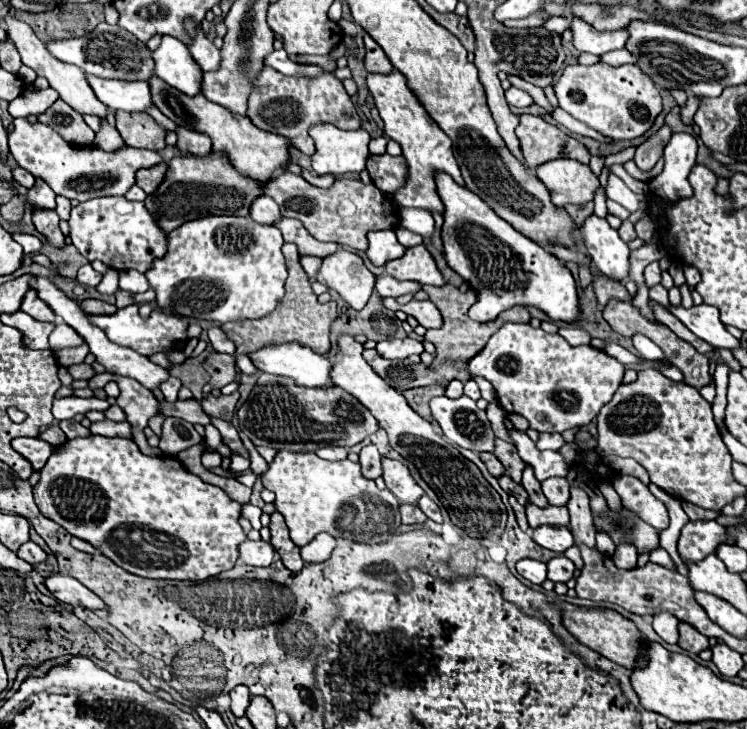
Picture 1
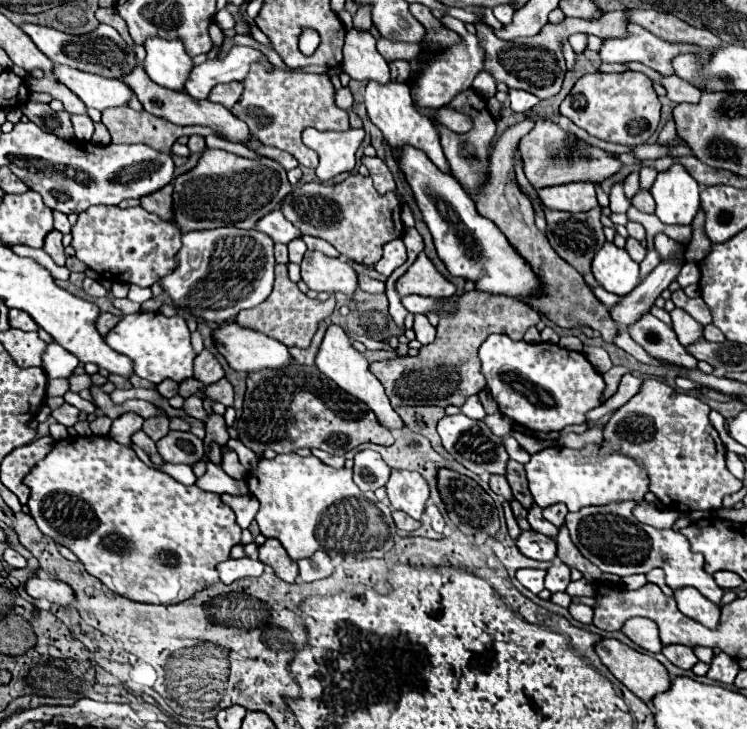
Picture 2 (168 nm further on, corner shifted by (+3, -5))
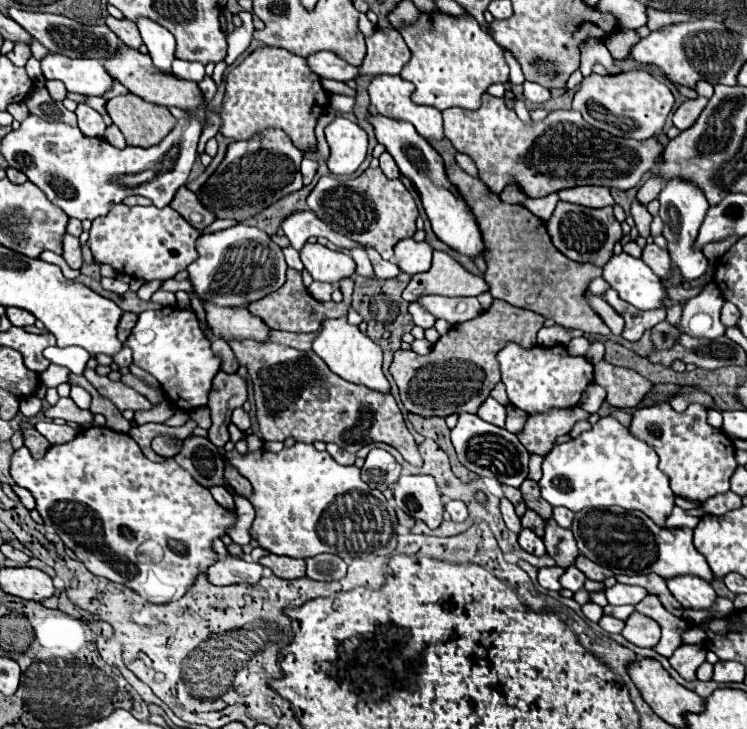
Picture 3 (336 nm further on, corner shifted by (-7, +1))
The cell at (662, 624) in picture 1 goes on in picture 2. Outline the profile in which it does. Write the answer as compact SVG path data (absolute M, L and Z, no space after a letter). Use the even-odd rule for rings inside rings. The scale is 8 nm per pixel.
M632 617L628 619L622 629L620 629L634 645L638 645L640 649L644 651L650 651L650 653L658 653L662 651L662 645L660 645L660 637L658 637L658 629L656 629L656 623L654 621L648 621L648 619L642 619L642 617Z

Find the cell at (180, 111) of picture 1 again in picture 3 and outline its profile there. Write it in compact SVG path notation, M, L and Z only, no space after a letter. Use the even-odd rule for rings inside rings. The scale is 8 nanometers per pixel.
M122 45L116 55L106 59L104 67L116 81L120 81L134 95L142 97L148 103L156 103L162 107L178 107L184 111L196 111L200 105L204 105L204 95L196 83L186 81L186 79L178 79L176 75L170 75L170 73L154 71L154 65L152 65L148 55L144 55L136 49L128 49L126 45Z

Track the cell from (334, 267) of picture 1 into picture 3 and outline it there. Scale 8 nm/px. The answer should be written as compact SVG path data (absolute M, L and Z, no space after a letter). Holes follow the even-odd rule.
M306 243L300 251L300 257L304 269L314 277L314 281L336 285L338 281L356 273L356 263L348 253L332 251L320 243Z

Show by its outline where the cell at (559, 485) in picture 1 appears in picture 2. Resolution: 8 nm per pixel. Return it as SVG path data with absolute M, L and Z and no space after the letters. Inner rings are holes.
M554 505L554 507L544 509L544 519L548 519L550 523L554 523L556 527L562 527L566 513L568 513L568 509L564 509L564 505Z

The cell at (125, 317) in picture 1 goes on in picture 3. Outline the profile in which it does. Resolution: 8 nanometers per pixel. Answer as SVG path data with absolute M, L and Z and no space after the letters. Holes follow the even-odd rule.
M162 307L140 313L126 345L134 353L134 363L162 383L164 393L174 407L196 409L206 405L212 377L220 369L220 359L212 353L210 341L200 331L200 323L192 311Z

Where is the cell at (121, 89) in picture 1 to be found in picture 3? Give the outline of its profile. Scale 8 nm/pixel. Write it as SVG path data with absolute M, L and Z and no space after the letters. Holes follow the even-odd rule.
M48 55L42 59L46 79L60 79L68 91L102 97L112 89L116 79L108 75L96 59L70 59L66 55Z

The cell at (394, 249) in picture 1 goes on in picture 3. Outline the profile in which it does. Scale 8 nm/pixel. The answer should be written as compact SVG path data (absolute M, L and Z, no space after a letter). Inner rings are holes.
M402 239L402 243L394 245L394 255L396 255L398 267L404 273L414 275L430 269L432 247L428 243L418 243L414 239Z

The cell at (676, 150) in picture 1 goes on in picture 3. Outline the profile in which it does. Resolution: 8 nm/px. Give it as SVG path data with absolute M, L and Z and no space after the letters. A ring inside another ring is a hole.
M668 179L664 183L664 189L658 195L660 201L660 219L664 221L666 229L664 237L668 239L668 251L670 257L674 261L674 265L678 265L678 269L682 271L682 277L686 281L694 281L700 275L704 275L708 271L708 259L704 257L704 253L700 249L694 247L694 237L698 235L698 229L702 225L702 219L706 215L708 209L708 201L702 195L702 191L698 191L698 187L694 187L692 183L686 183L684 179Z

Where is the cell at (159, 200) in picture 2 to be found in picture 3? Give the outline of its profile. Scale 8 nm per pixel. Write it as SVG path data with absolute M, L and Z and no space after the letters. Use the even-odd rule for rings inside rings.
M184 185L178 189L178 195L174 195L170 207L176 209L198 231L204 231L216 219L214 213L210 213L206 207L202 207L202 203L196 199L196 195Z

